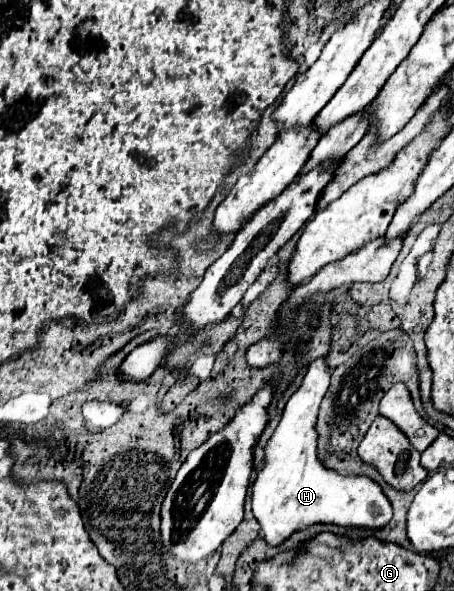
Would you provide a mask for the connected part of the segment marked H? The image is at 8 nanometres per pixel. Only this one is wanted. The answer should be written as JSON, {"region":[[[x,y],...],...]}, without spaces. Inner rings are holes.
{"region":[[[325,358],[309,364],[301,388],[289,398],[281,420],[265,446],[263,468],[253,482],[253,516],[261,524],[261,534],[271,546],[281,544],[295,530],[315,522],[329,522],[357,528],[383,528],[391,520],[391,502],[381,486],[369,476],[345,476],[323,468],[317,458],[317,444],[307,436],[317,436],[319,404],[331,384]]]}

